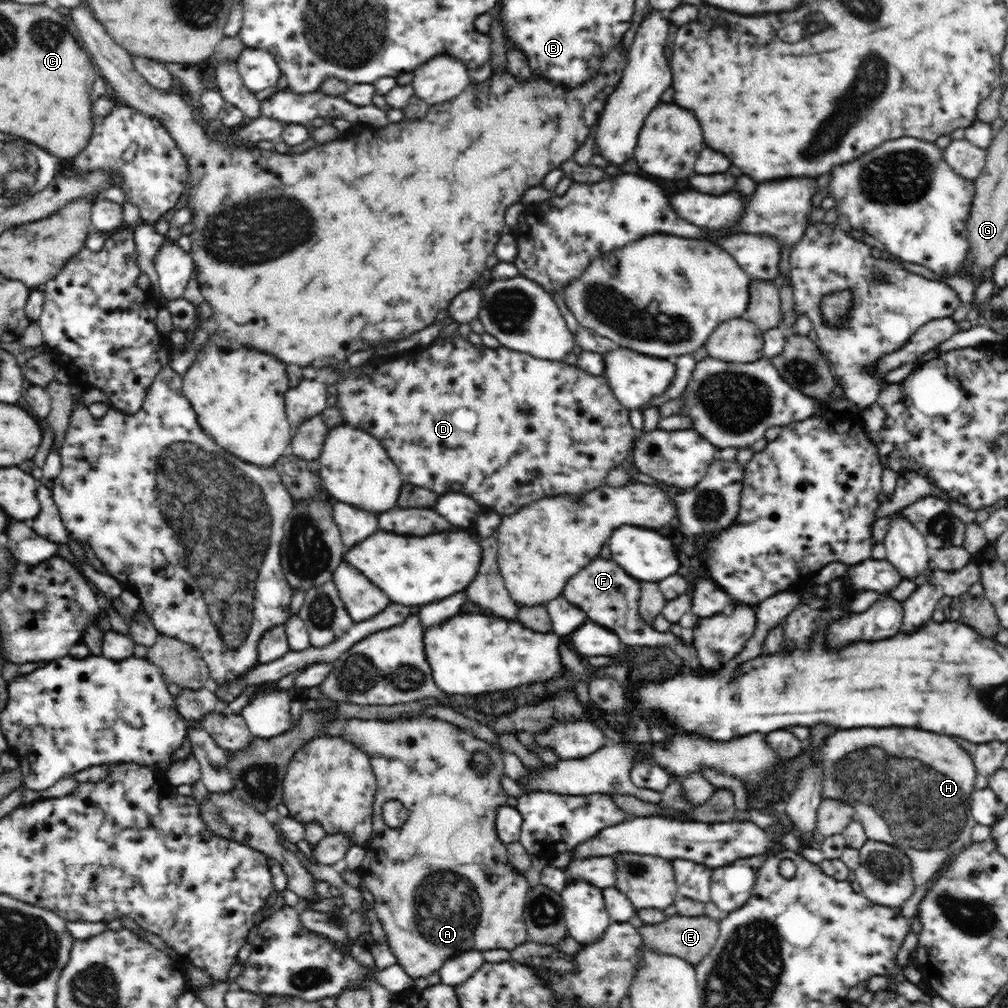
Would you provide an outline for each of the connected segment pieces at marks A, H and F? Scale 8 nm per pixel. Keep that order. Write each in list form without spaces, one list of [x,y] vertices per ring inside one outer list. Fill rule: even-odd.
[[[327,707],[327,708],[321,708],[316,709],[314,711],[318,711],[318,715],[320,715],[320,723],[322,723],[322,726],[318,728],[317,736],[324,736],[324,737],[343,737],[346,738],[348,741],[351,741],[353,745],[358,746],[360,749],[363,749],[365,753],[368,755],[368,759],[371,760],[371,767],[373,768],[373,773],[375,774],[376,778],[380,778],[378,780],[378,790],[376,790],[376,796],[374,803],[374,832],[371,832],[371,838],[369,839],[370,846],[369,850],[366,853],[366,856],[364,857],[364,860],[362,861],[361,867],[358,869],[358,874],[361,877],[362,883],[364,884],[364,887],[366,890],[368,890],[372,895],[374,896],[374,906],[373,911],[376,912],[376,916],[378,917],[378,921],[380,922],[380,925],[384,932],[386,933],[386,943],[388,943],[388,947],[390,950],[390,953],[396,957],[396,964],[400,965],[402,969],[404,969],[404,972],[406,972],[406,975],[410,976],[410,978],[416,980],[419,978],[426,978],[428,975],[433,974],[434,972],[438,972],[440,968],[442,968],[442,965],[450,958],[454,958],[454,956],[458,956],[458,954],[466,954],[466,952],[472,952],[472,950],[476,950],[477,952],[484,953],[488,952],[488,950],[498,950],[503,949],[506,951],[513,951],[516,949],[516,947],[526,943],[529,941],[529,938],[527,937],[527,928],[525,925],[525,920],[523,918],[523,913],[525,910],[526,900],[528,896],[528,892],[531,890],[531,887],[529,886],[526,877],[524,874],[517,872],[516,869],[509,863],[509,856],[507,853],[507,845],[500,842],[498,833],[496,833],[496,827],[495,827],[495,820],[496,815],[498,814],[498,808],[503,807],[506,804],[506,794],[504,794],[504,790],[500,788],[500,774],[504,772],[502,768],[502,758],[500,758],[500,752],[492,746],[492,744],[488,744],[488,742],[484,742],[484,740],[480,740],[480,738],[476,738],[476,736],[472,736],[472,734],[466,734],[466,732],[462,732],[462,730],[458,730],[456,726],[452,726],[452,724],[448,724],[448,722],[442,722],[442,720],[432,720],[432,718],[416,718],[416,720],[402,720],[402,722],[378,722],[378,720],[360,720],[360,719],[350,719],[350,718],[340,718],[335,714],[335,708],[334,707]],[[475,752],[482,752],[488,759],[490,759],[490,762],[486,764],[486,766],[482,766],[482,768],[477,768],[477,764],[473,764],[473,756],[475,755]],[[388,800],[400,800],[402,804],[408,809],[408,818],[404,821],[404,824],[402,826],[399,826],[398,828],[390,828],[386,823],[384,823],[384,819],[382,819],[382,806],[388,802]]]
[[[849,728],[824,738],[824,742],[814,752],[800,752],[786,764],[782,771],[782,784],[786,785],[783,800],[786,801],[796,788],[799,776],[812,765],[822,767],[820,795],[831,797],[855,808],[855,820],[860,821],[869,840],[885,841],[898,847],[910,863],[911,880],[916,882],[916,892],[912,900],[901,908],[902,915],[910,920],[917,915],[918,908],[926,893],[925,887],[932,876],[942,868],[947,858],[970,844],[974,818],[969,804],[976,767],[973,757],[952,739],[937,732],[918,728]]]
[[[602,557],[593,560],[586,568],[580,569],[580,572],[567,580],[560,595],[566,599],[566,602],[582,609],[588,621],[617,634],[624,646],[668,648],[671,654],[682,658],[684,668],[692,668],[694,673],[703,672],[703,666],[692,645],[685,645],[675,635],[656,631],[650,623],[643,620],[638,612],[638,596],[640,596],[638,580],[631,577],[616,561]]]

